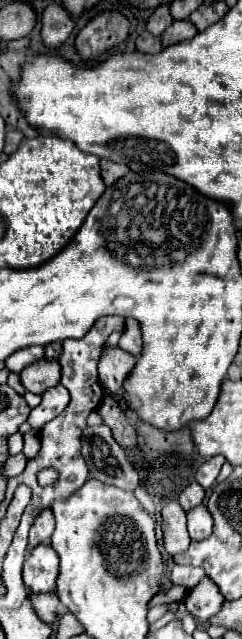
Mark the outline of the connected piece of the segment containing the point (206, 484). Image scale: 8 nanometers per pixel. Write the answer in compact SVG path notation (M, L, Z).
M216 455L212 457L210 461L206 461L204 465L200 465L198 473L196 473L196 481L204 487L204 489L210 489L214 483L216 483L216 477L220 473L220 467L224 465L224 457L222 455Z

